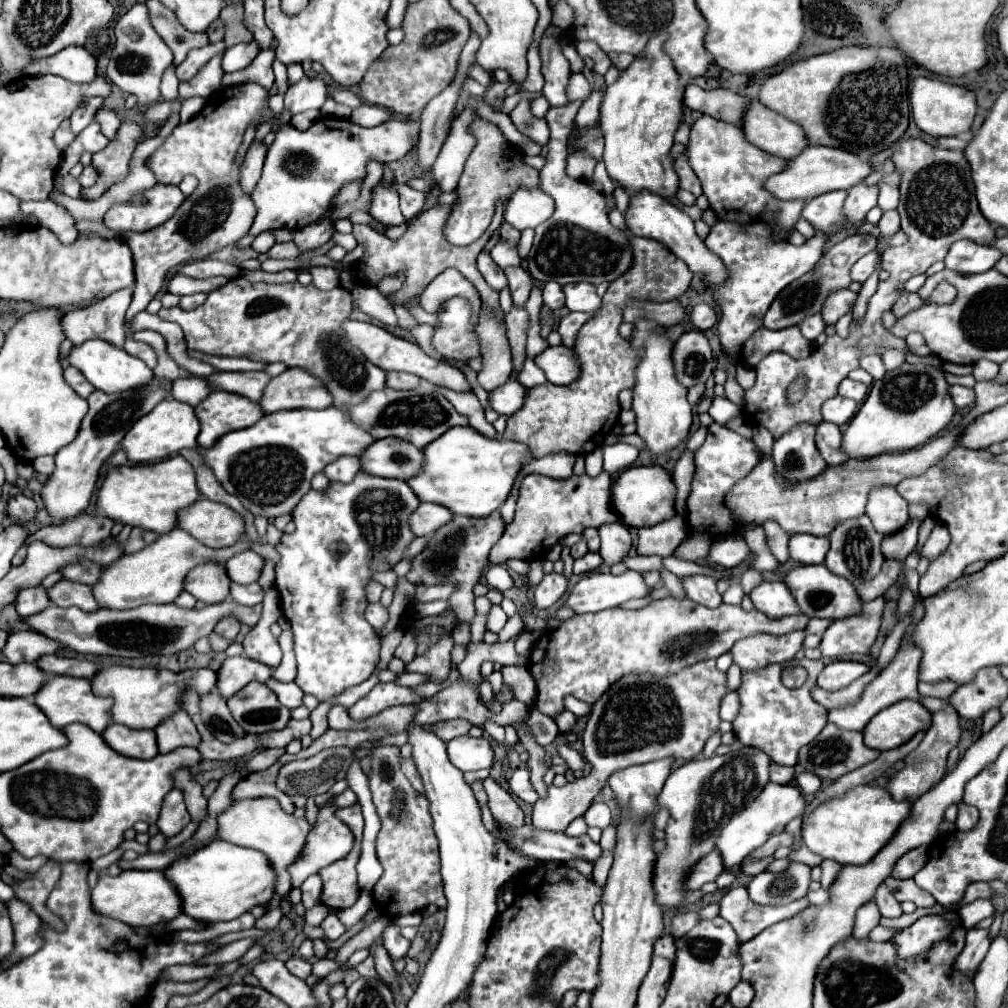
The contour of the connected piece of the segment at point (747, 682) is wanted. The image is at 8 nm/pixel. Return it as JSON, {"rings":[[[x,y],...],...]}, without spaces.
{"rings":[[[803,658],[803,660],[797,660],[797,664],[803,666],[809,674],[801,688],[791,690],[783,686],[781,664],[769,664],[759,670],[743,670],[741,686],[737,688],[741,708],[737,718],[733,720],[733,734],[745,746],[763,748],[773,762],[783,766],[795,766],[799,750],[807,746],[809,742],[813,742],[827,724],[827,710],[821,708],[821,704],[817,704],[809,694],[819,672],[825,666],[823,660]]]}

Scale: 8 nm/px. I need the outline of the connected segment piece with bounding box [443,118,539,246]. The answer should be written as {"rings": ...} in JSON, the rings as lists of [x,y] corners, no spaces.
{"rings":[[[475,118],[469,126],[469,134],[477,140],[477,144],[465,164],[457,186],[457,200],[453,202],[453,208],[443,228],[445,240],[457,246],[471,244],[487,230],[499,200],[507,202],[517,188],[539,188],[539,170],[525,164],[523,156],[513,148],[513,144],[505,138],[499,126],[489,120]]]}

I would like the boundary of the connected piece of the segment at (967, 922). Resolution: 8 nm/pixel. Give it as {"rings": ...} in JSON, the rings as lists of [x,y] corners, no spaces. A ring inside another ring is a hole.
{"rings":[[[979,898],[979,900],[973,900],[973,902],[965,904],[965,906],[961,906],[957,910],[957,914],[961,916],[965,928],[973,928],[979,920],[985,920],[985,918],[993,916],[993,904],[989,900],[985,900],[985,898]]]}

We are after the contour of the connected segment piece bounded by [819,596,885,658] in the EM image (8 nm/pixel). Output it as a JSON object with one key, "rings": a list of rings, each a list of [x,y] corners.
{"rings":[[[879,596],[867,602],[861,614],[835,620],[823,634],[823,640],[819,644],[821,654],[829,658],[853,652],[869,654],[869,648],[873,646],[879,632],[883,608],[885,608],[885,598]]]}

